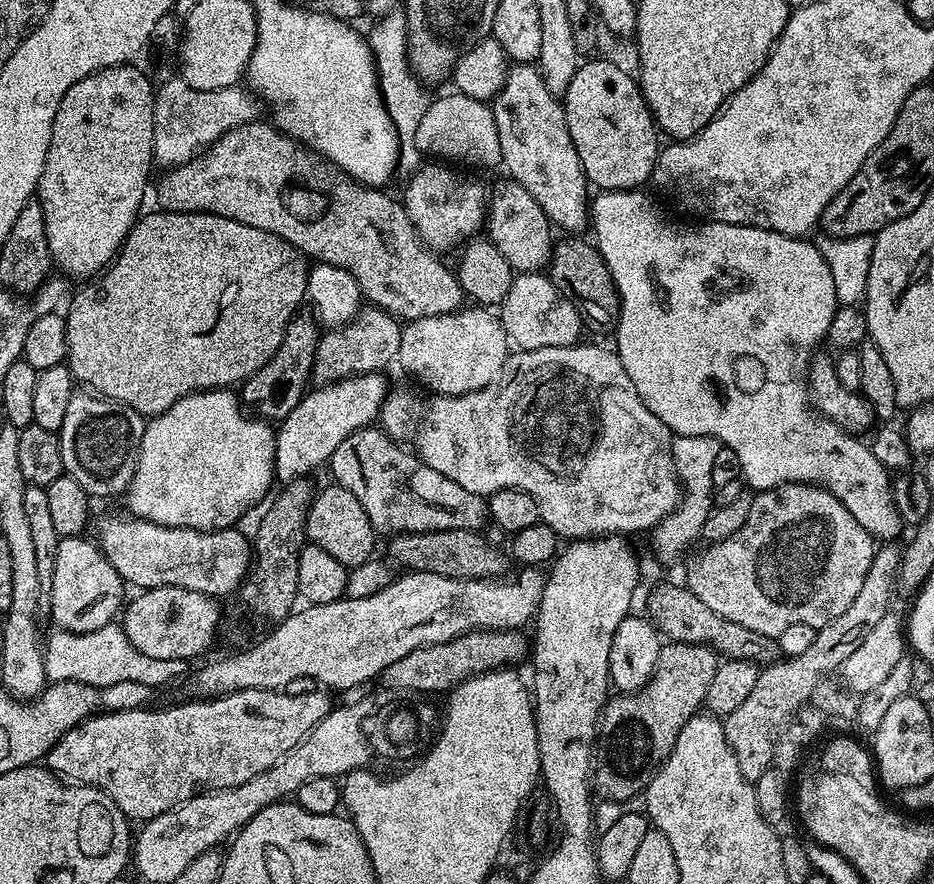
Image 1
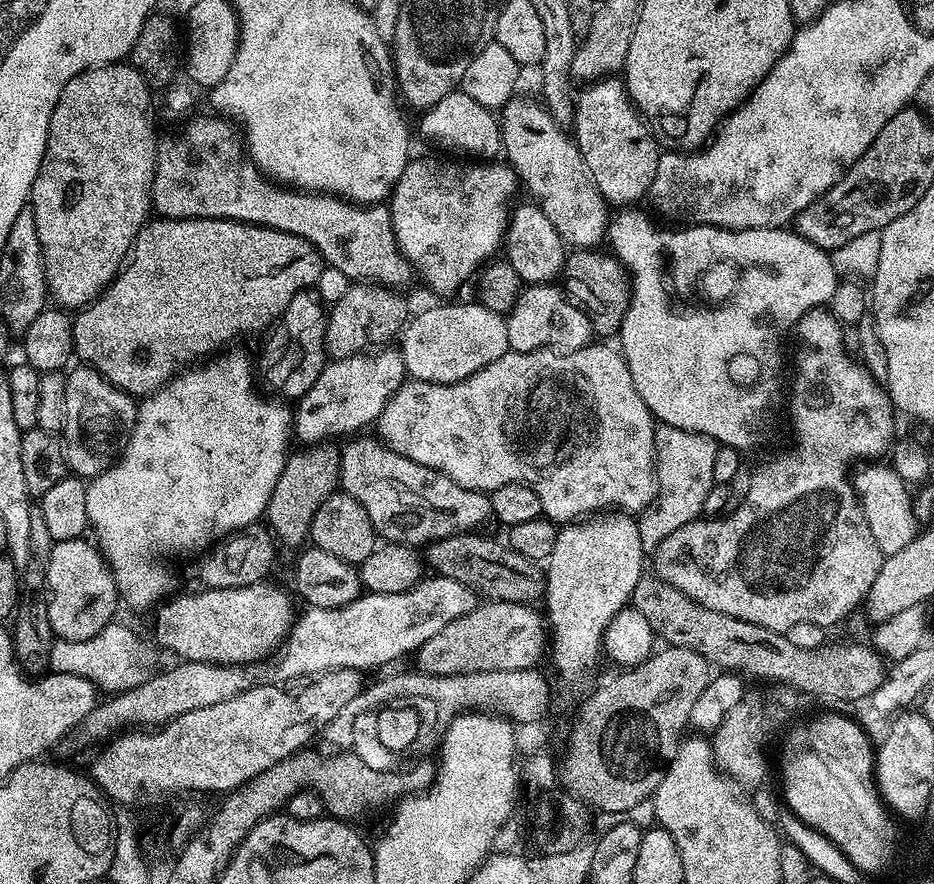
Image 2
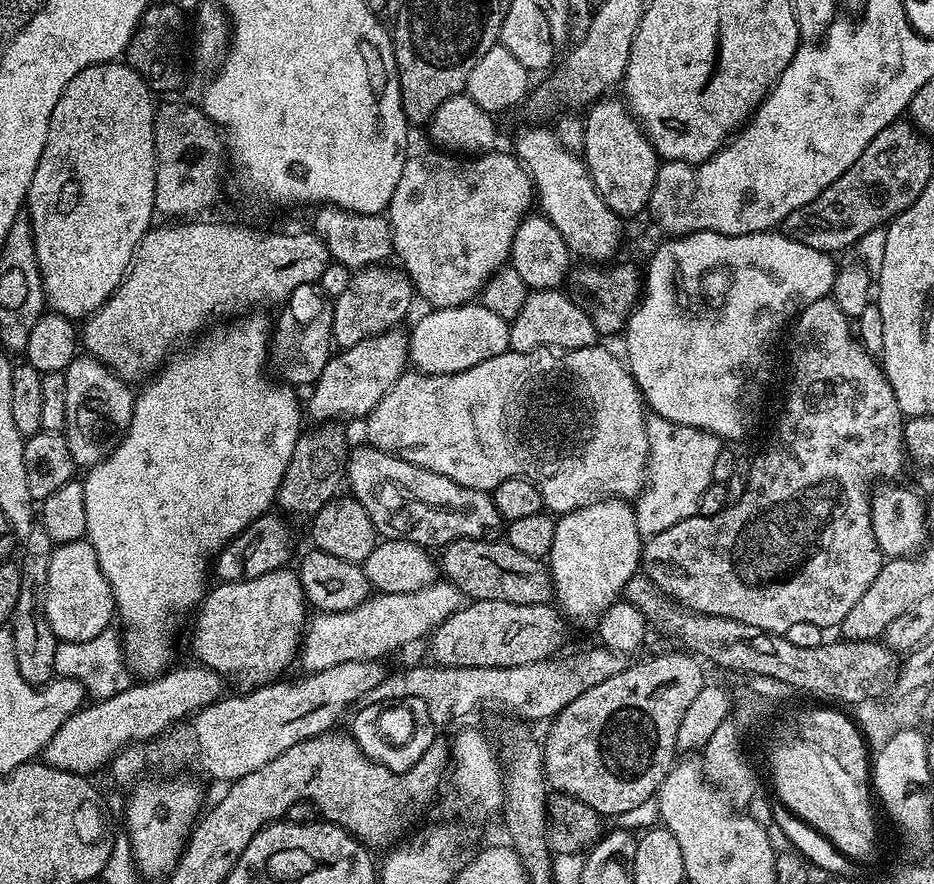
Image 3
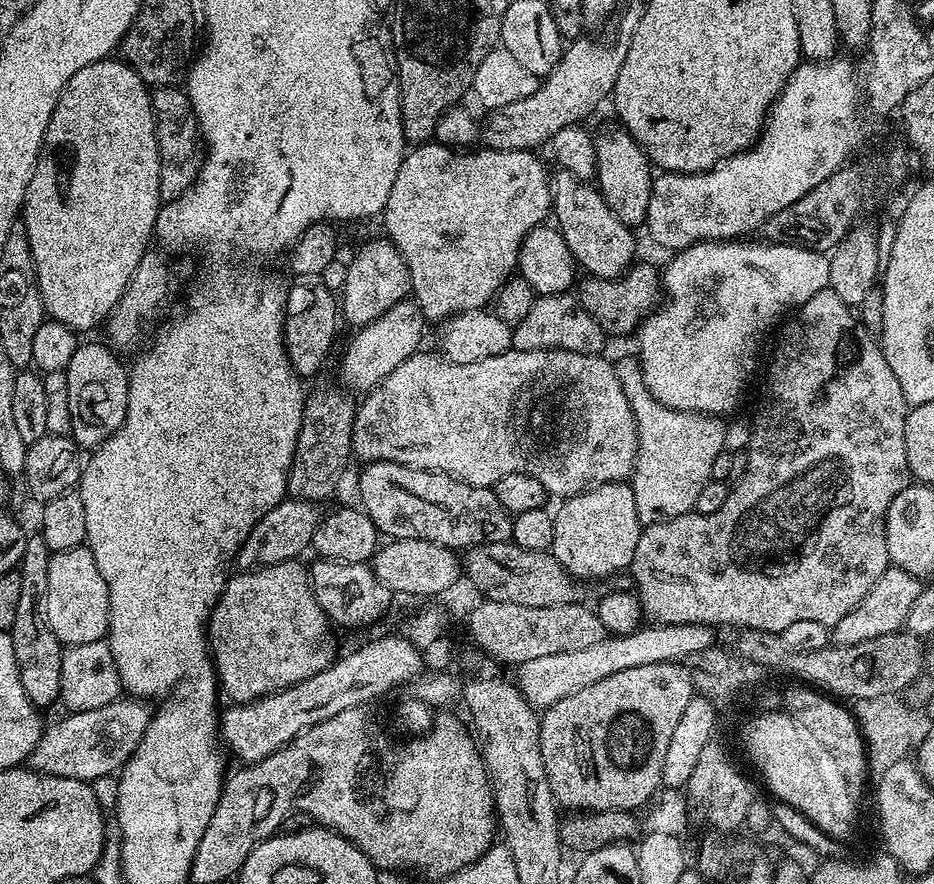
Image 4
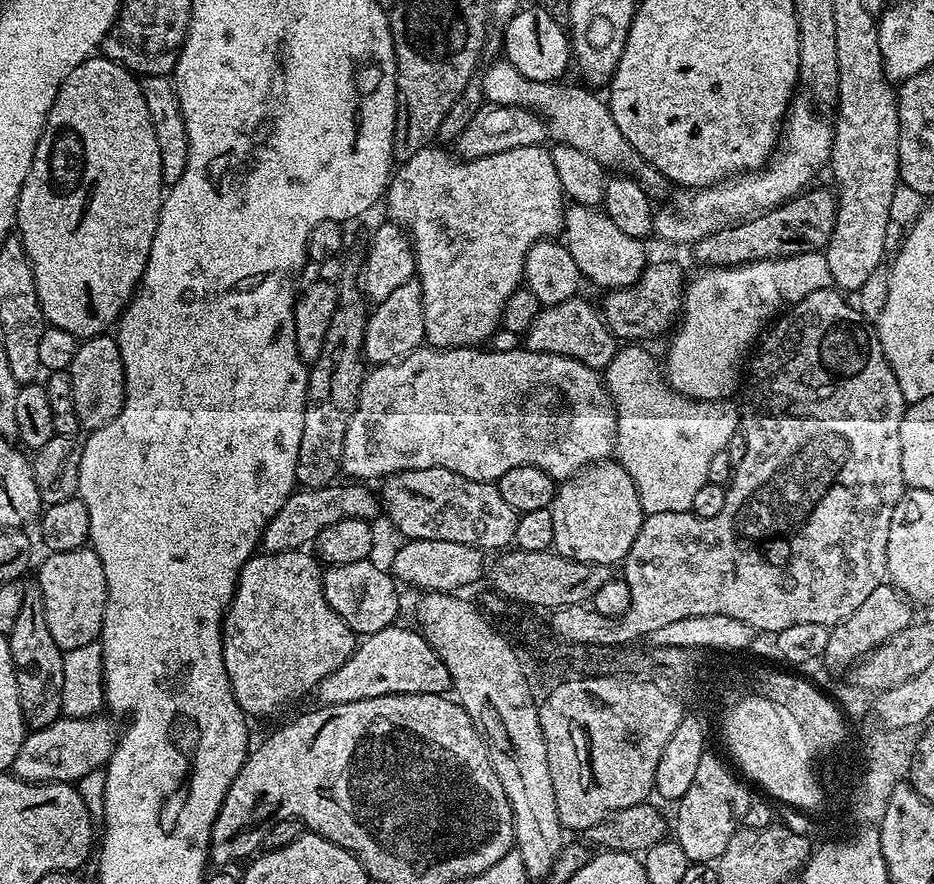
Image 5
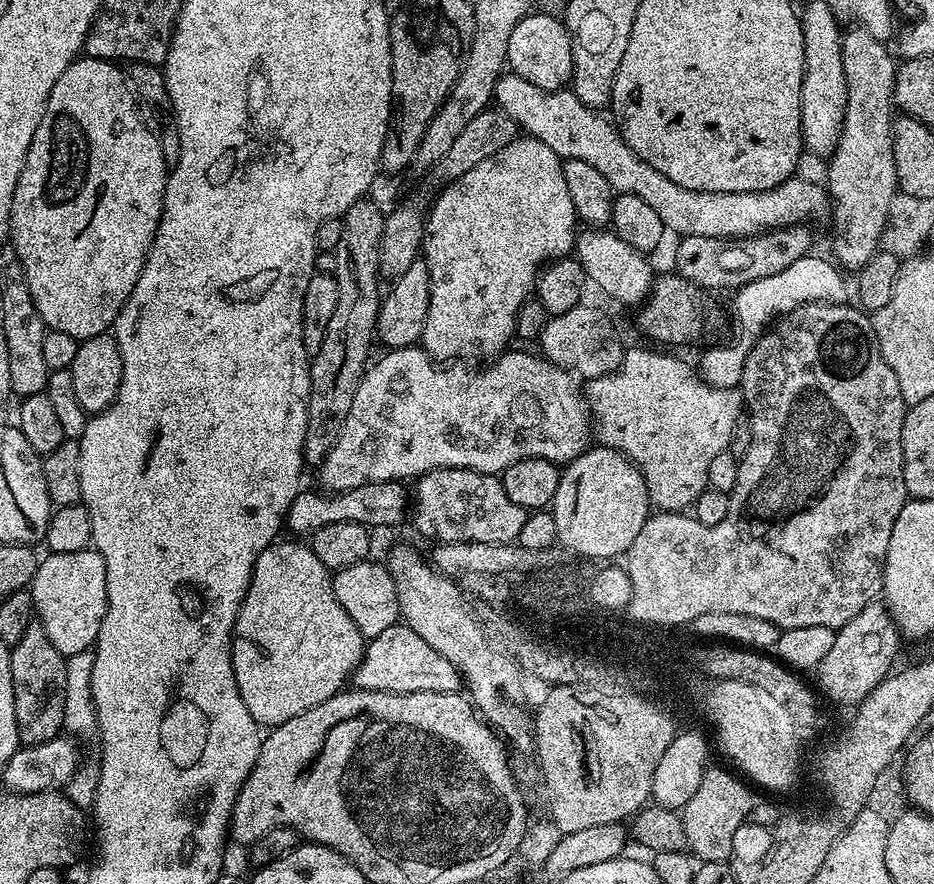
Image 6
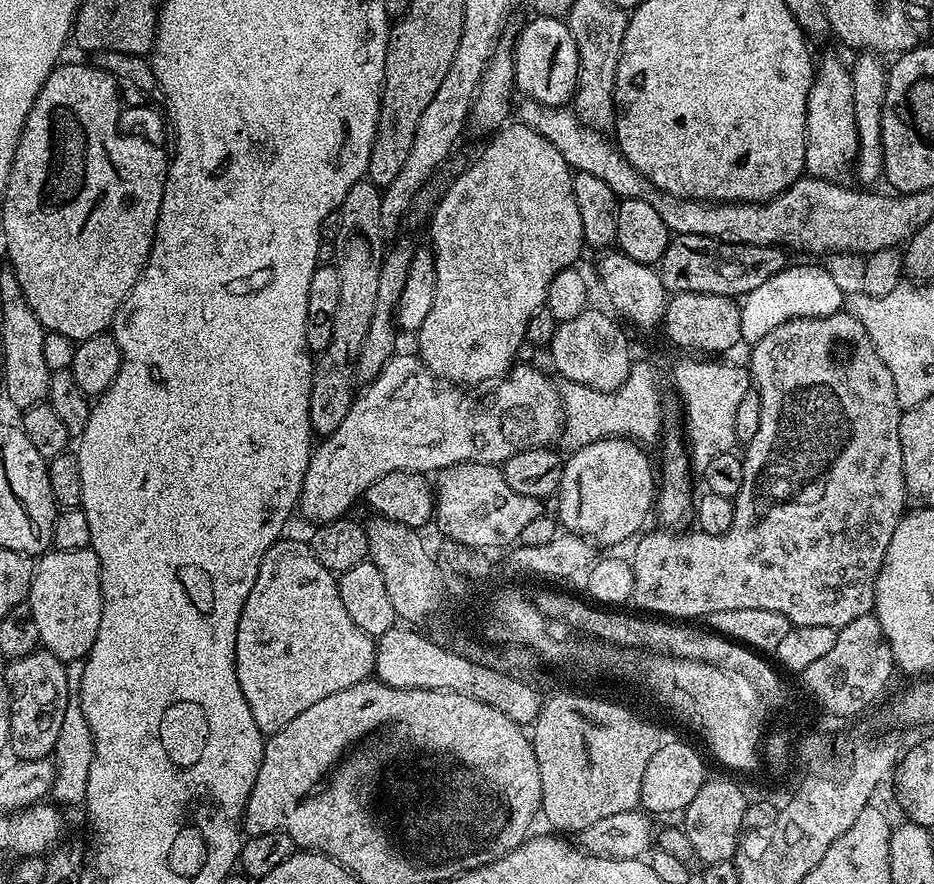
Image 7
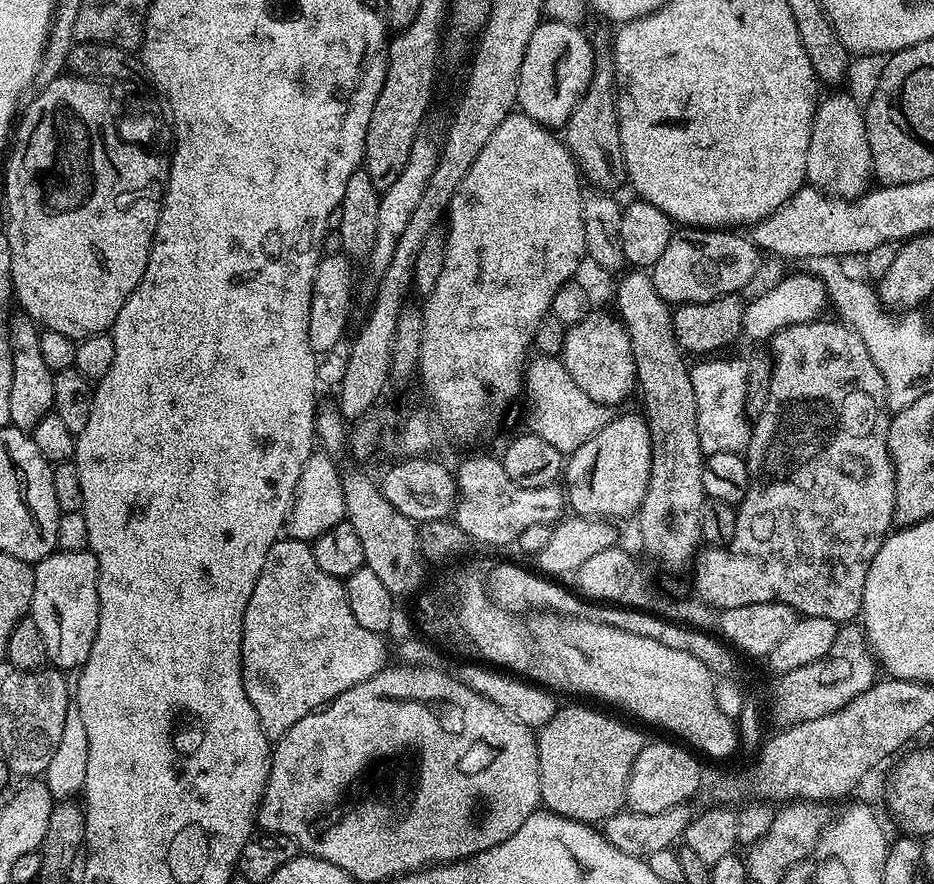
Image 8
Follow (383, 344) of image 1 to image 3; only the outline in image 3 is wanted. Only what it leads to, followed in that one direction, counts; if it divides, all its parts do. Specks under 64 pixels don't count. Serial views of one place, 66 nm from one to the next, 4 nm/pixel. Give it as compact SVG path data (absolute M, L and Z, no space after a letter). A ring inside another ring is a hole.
M373 266L361 268L349 279L346 290L335 297L332 306L332 342L343 350L358 346L371 336L382 336L391 332L404 320L404 315L412 308L414 289L411 280L403 271L395 267Z

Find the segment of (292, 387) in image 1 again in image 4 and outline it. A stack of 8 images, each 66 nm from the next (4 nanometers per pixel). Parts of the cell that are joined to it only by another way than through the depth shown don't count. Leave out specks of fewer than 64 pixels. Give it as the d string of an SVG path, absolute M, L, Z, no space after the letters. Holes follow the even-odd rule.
M296 282L287 289L288 300L284 303L284 345L292 368L297 376L312 376L328 360L328 351L336 338L338 324L338 300L333 289L322 282Z

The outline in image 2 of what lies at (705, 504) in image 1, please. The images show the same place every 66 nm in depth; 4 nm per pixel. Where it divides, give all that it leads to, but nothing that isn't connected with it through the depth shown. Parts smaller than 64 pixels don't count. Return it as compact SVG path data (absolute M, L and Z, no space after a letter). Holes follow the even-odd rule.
M667 426L657 427L656 430L656 482L658 485L658 499L654 506L649 506L639 513L638 523L640 526L640 537L645 553L655 553L656 547L670 534L676 530L682 530L691 520L701 519L706 494L710 494L714 484L714 454L718 445L715 440L711 440L706 434L697 432L687 432Z

